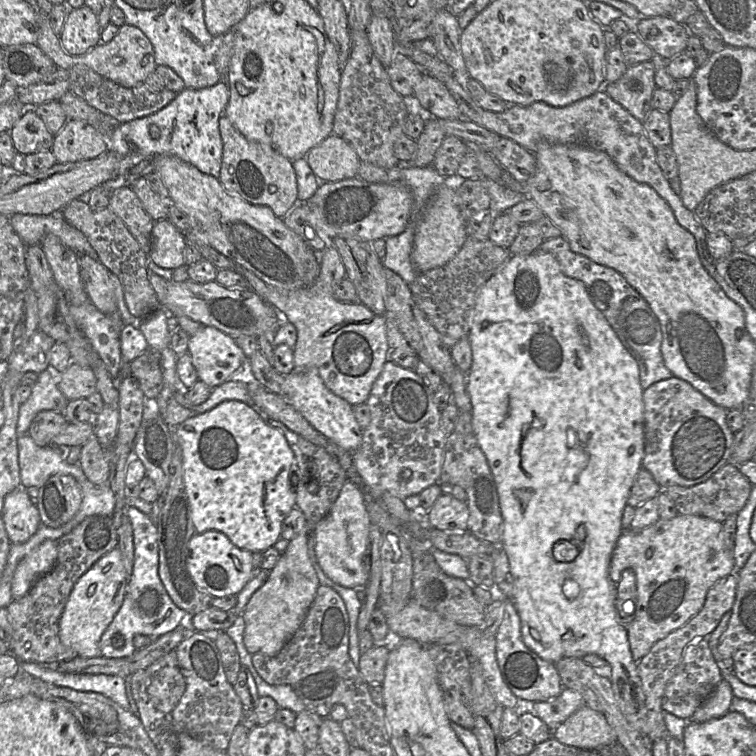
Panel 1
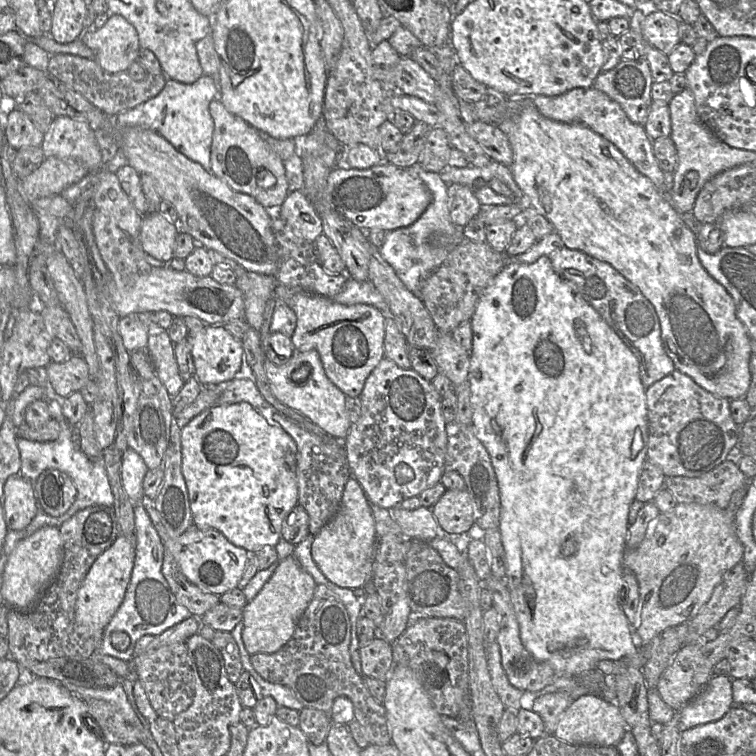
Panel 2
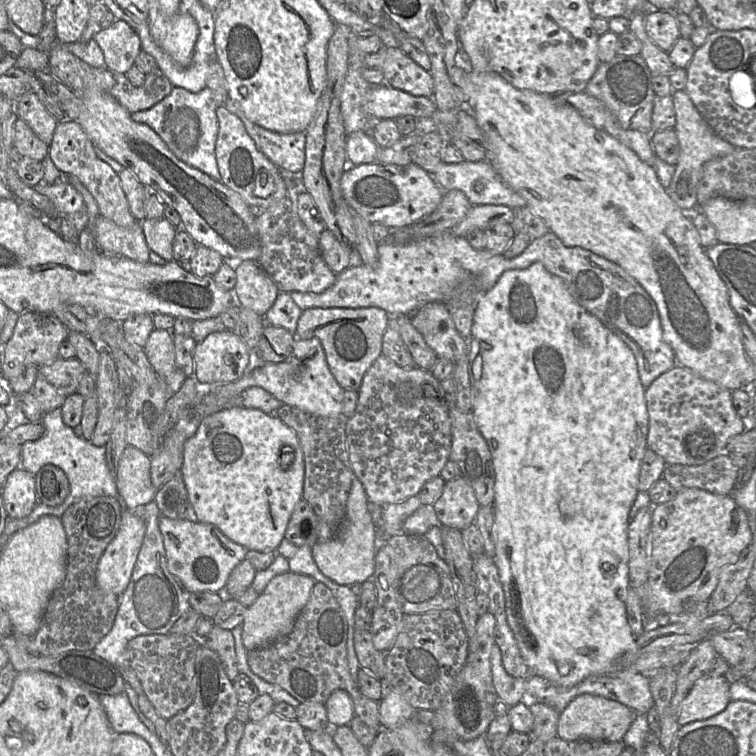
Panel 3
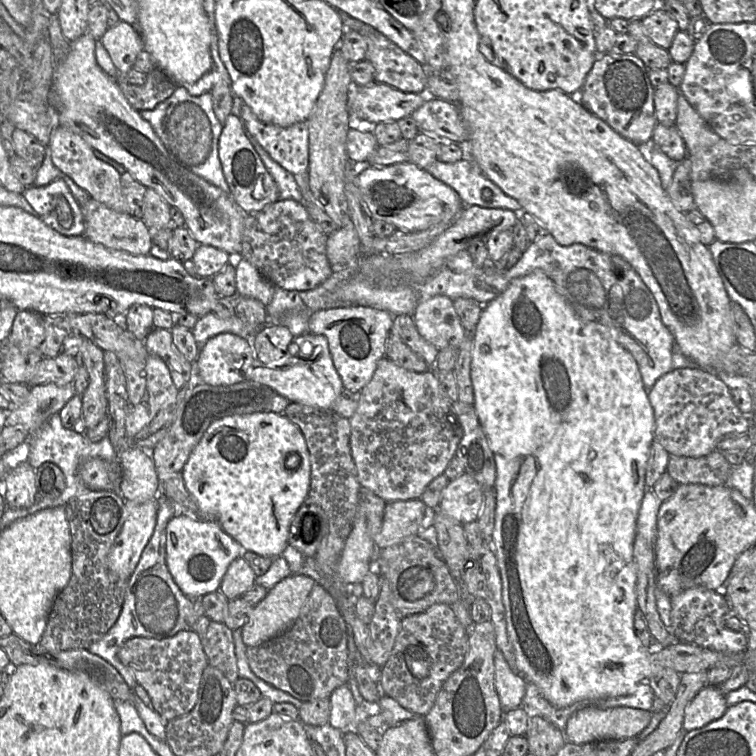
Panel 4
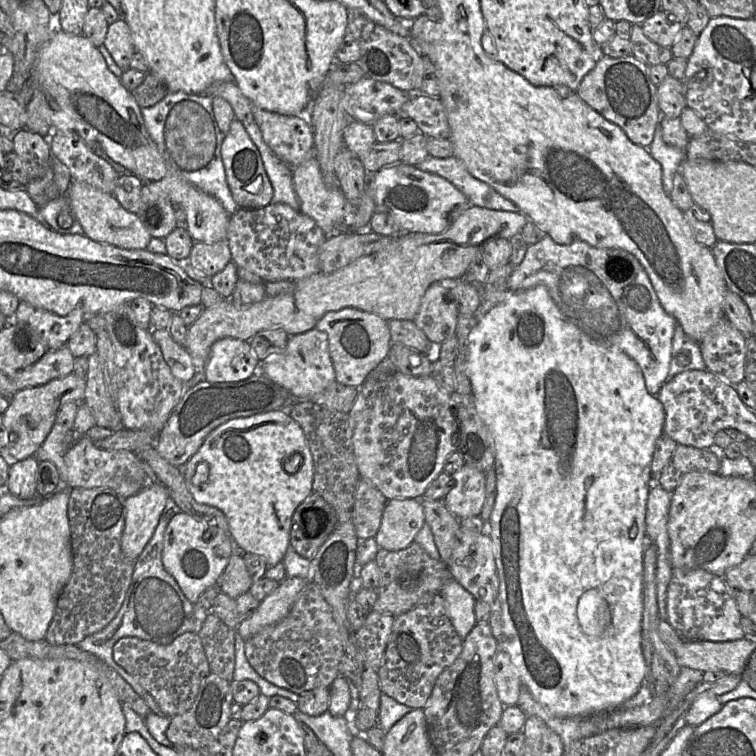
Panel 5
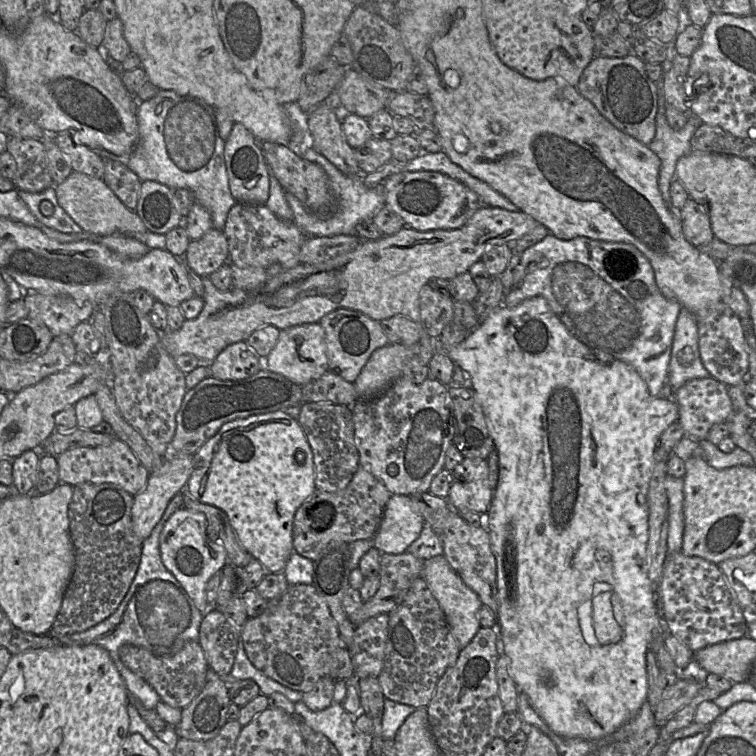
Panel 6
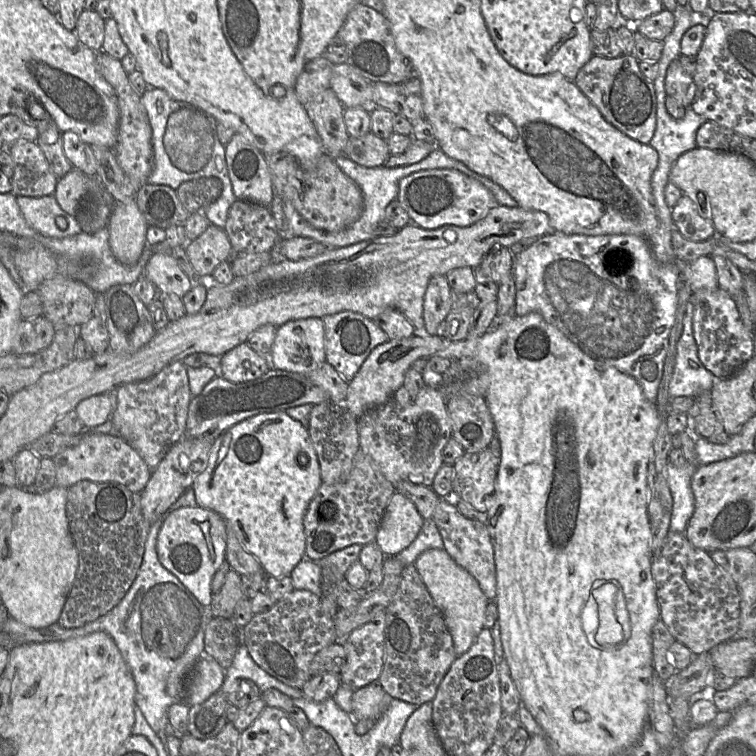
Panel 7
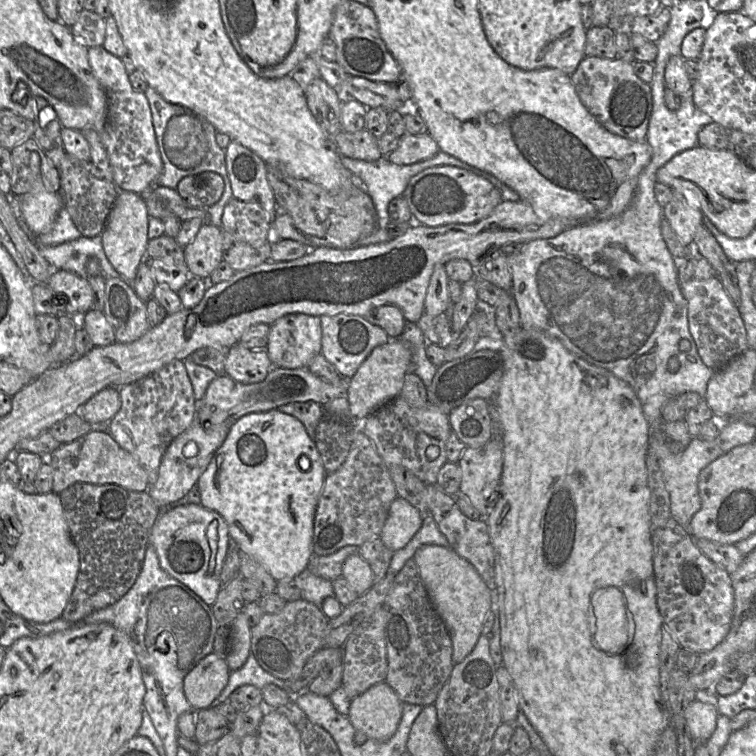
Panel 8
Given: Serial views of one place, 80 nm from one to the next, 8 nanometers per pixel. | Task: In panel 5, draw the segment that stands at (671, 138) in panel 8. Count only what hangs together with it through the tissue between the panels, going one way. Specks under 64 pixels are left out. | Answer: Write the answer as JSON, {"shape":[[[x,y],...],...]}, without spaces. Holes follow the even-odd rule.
{"shape":[[[659,123],[656,126],[653,141],[647,149],[651,156],[661,165],[662,186],[665,193],[670,196],[674,175],[679,171],[682,162],[686,158],[686,150],[666,144]]]}

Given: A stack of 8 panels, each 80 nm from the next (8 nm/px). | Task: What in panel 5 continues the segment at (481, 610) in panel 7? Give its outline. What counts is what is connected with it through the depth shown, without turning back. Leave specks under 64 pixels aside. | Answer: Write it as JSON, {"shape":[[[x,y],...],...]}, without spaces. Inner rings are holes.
{"shape":[[[453,578],[444,584],[439,594],[445,600],[448,615],[457,634],[464,640],[476,624],[476,599]]]}

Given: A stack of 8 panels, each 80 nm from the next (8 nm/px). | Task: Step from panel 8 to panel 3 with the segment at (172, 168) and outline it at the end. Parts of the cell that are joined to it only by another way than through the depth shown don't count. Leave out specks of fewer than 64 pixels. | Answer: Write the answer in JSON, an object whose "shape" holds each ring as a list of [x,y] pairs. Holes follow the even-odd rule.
{"shape":[[[173,86],[170,94],[147,110],[131,113],[131,118],[150,126],[166,143],[174,155],[186,164],[221,181],[215,145],[219,131],[216,104],[212,90],[206,86],[197,93]]]}

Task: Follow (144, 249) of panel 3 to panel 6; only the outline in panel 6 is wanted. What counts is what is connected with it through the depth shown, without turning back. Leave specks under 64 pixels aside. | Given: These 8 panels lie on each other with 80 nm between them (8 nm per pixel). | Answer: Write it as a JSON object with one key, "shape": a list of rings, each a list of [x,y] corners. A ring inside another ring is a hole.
{"shape":[[[72,171],[62,183],[55,185],[55,190],[59,205],[84,232],[98,237],[122,234],[145,243],[147,229],[140,217],[117,198],[103,179]]]}

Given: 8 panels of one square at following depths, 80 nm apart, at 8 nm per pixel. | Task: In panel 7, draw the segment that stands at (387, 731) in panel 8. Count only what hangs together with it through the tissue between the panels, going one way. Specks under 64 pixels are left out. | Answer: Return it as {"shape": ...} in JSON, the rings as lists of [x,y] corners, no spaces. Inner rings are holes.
{"shape":[[[378,682],[356,689],[352,696],[352,716],[356,721],[377,721],[391,699],[395,698],[388,695]]]}

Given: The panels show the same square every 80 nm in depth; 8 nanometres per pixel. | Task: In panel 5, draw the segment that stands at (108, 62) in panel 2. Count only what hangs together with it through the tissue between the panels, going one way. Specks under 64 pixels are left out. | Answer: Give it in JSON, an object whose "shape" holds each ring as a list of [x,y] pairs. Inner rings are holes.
{"shape":[[[119,18],[108,26],[104,46],[123,71],[130,69],[130,62],[136,49],[132,41],[130,28],[124,18]]]}

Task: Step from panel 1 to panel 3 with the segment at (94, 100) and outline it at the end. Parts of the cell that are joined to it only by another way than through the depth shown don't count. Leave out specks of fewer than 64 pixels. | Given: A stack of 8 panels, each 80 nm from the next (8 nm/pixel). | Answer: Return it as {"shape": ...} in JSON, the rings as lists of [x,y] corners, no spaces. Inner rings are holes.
{"shape":[[[56,42],[49,51],[49,70],[73,92],[80,92],[85,88],[98,88],[115,98],[130,113],[151,108],[173,89],[172,83],[159,67],[146,75],[141,86],[134,86],[125,74],[107,68],[92,67],[71,53],[67,45],[59,42]]]}

